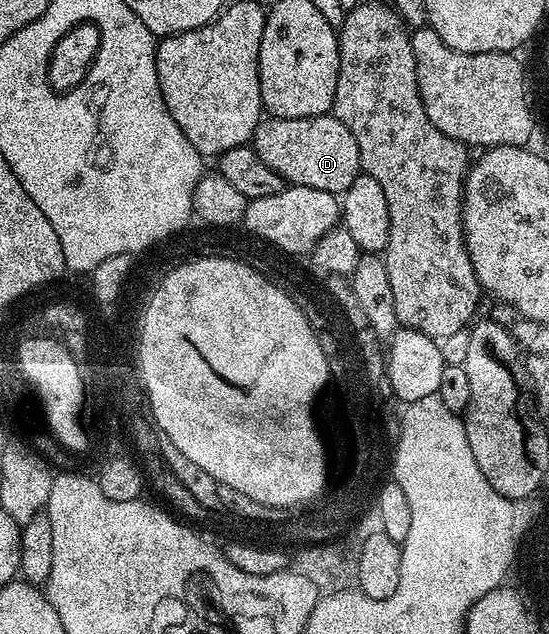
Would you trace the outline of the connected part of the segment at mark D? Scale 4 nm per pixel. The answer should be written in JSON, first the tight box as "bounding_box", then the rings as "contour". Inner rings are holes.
{"bounding_box":[250,115,362,195],"contour":[[[325,115],[322,117],[303,117],[302,119],[286,119],[285,117],[265,116],[260,122],[260,126],[254,131],[250,142],[251,148],[256,150],[256,153],[262,159],[262,163],[266,163],[266,167],[270,167],[284,178],[288,185],[301,185],[302,187],[318,187],[318,191],[326,191],[327,193],[335,193],[342,195],[350,187],[350,183],[354,183],[354,179],[359,177],[362,170],[360,167],[360,156],[358,155],[358,143],[354,143],[354,135],[350,135],[350,131],[346,127],[346,123],[342,123],[335,115]]]}

